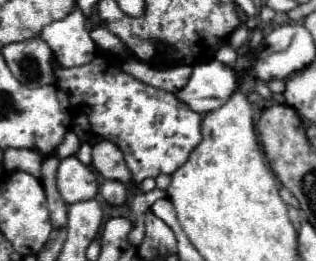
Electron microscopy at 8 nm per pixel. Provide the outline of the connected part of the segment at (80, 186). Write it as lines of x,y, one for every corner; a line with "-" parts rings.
76,155
66,157
58,167
58,191
68,205
94,199
98,193
96,173
88,165
82,165

